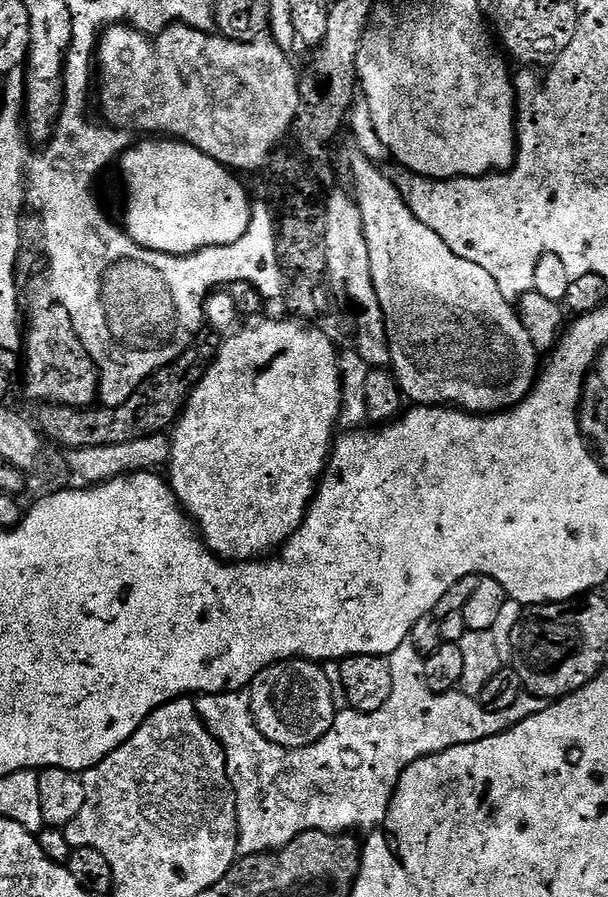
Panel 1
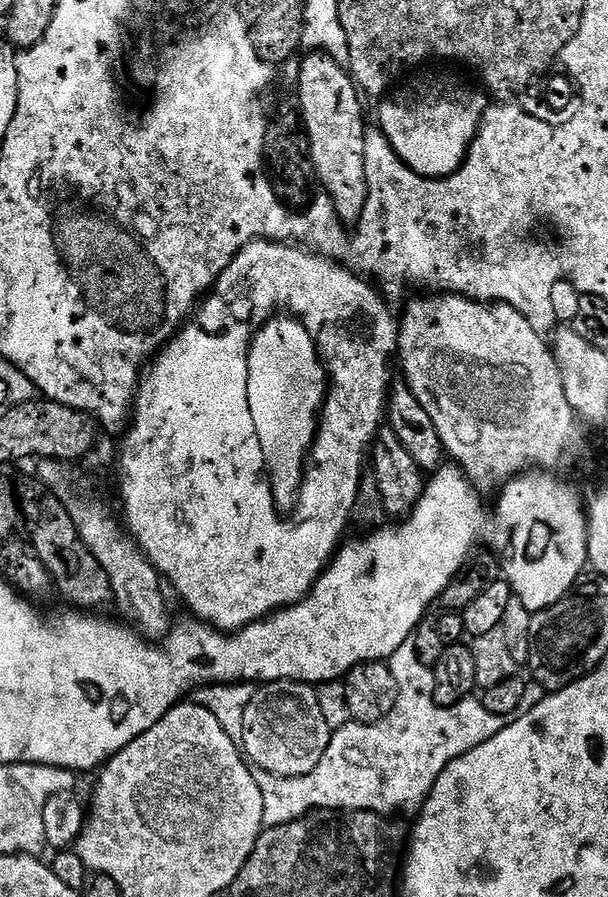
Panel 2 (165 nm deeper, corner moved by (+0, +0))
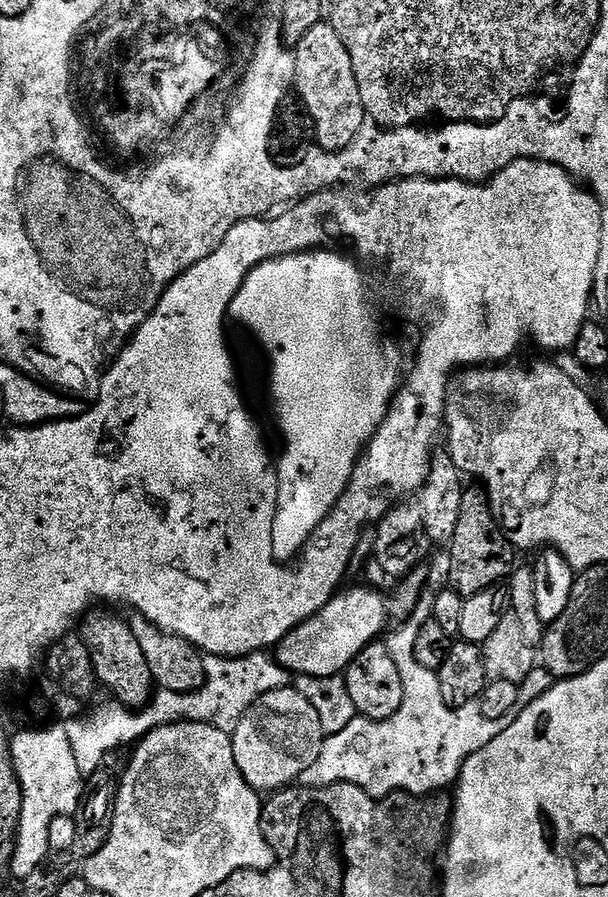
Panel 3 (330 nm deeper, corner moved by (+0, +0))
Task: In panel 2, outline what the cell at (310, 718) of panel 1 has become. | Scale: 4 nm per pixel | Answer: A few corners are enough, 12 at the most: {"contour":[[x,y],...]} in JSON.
{"contour":[[260,684],[242,752],[259,771],[305,776],[333,731],[316,688]]}

